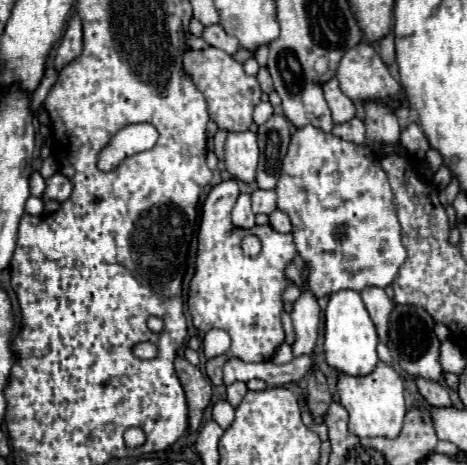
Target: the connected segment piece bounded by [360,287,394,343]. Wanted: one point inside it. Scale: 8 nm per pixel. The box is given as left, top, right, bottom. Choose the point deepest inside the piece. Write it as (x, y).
(379, 306)

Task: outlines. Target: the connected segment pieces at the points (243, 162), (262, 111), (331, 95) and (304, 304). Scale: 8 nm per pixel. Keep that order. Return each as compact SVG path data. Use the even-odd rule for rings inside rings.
M242 131L242 133L228 133L224 145L224 161L226 169L234 179L240 181L254 181L256 163L258 163L258 143L256 133Z
M260 103L256 109L254 109L254 123L256 125L262 125L264 121L268 121L268 117L274 113L274 107L272 103Z
M336 79L324 83L324 97L326 97L328 107L330 107L330 111L332 111L334 123L344 123L344 121L350 121L350 119L354 117L354 113L356 113L354 103L352 103L350 97L346 97L346 95L340 91Z
M306 291L294 301L294 311L292 311L292 323L296 331L296 343L292 345L294 357L308 355L312 353L316 339L318 339L318 321L320 321L320 307L314 295Z

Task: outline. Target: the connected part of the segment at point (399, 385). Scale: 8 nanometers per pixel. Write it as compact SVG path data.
M380 361L376 369L366 377L340 375L338 393L340 393L340 403L350 413L350 421L348 421L350 433L358 437L398 437L406 413L404 383L390 365Z

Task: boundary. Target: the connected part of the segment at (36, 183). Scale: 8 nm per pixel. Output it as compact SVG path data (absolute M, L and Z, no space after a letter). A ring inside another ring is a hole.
M32 173L30 177L30 191L34 197L42 197L44 195L44 189L46 189L46 181L42 179L40 173Z

